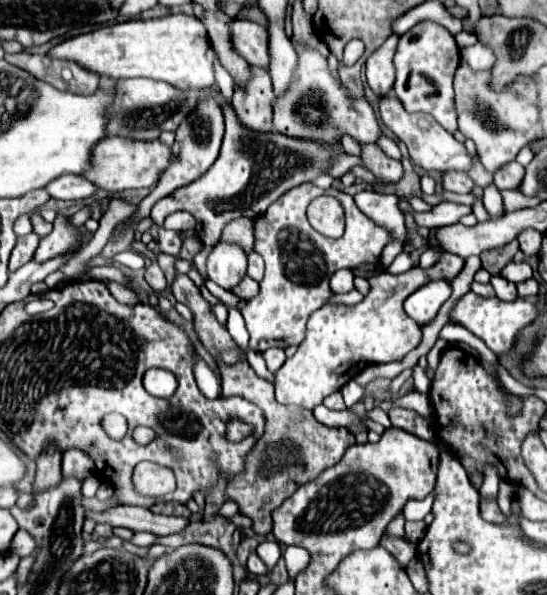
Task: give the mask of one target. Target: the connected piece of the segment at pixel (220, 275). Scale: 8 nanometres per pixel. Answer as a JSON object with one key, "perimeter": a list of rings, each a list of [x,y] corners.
{"perimeter":[[[218,241],[206,259],[206,273],[216,285],[230,291],[246,275],[244,249],[238,249],[238,245],[230,245],[226,241]]]}

